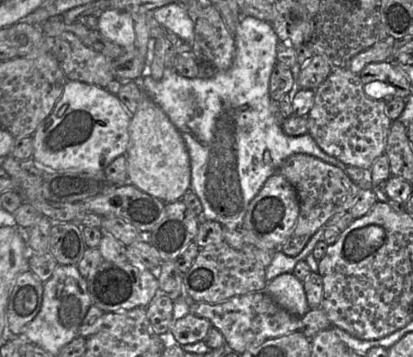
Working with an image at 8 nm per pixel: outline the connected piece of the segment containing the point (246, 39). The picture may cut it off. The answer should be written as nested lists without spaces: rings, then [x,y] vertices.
[[[242,16],[234,37],[235,42],[235,55],[233,63],[228,70],[213,71],[211,76],[198,76],[196,78],[186,78],[181,76],[175,70],[164,70],[164,75],[161,80],[153,79],[149,74],[144,74],[141,78],[140,86],[142,90],[164,111],[170,121],[176,126],[181,133],[190,157],[191,166],[191,188],[202,204],[202,218],[220,223],[223,227],[229,229],[240,229],[246,215],[250,201],[258,194],[266,180],[277,173],[283,161],[289,156],[297,153],[304,153],[314,156],[326,163],[334,165],[340,169],[346,169],[347,165],[325,153],[311,137],[311,135],[303,134],[299,136],[289,136],[282,130],[281,124],[277,121],[271,110],[271,98],[269,94],[269,80],[272,70],[277,63],[277,45],[279,38],[275,33],[272,25],[266,21],[257,19],[252,16]]]

